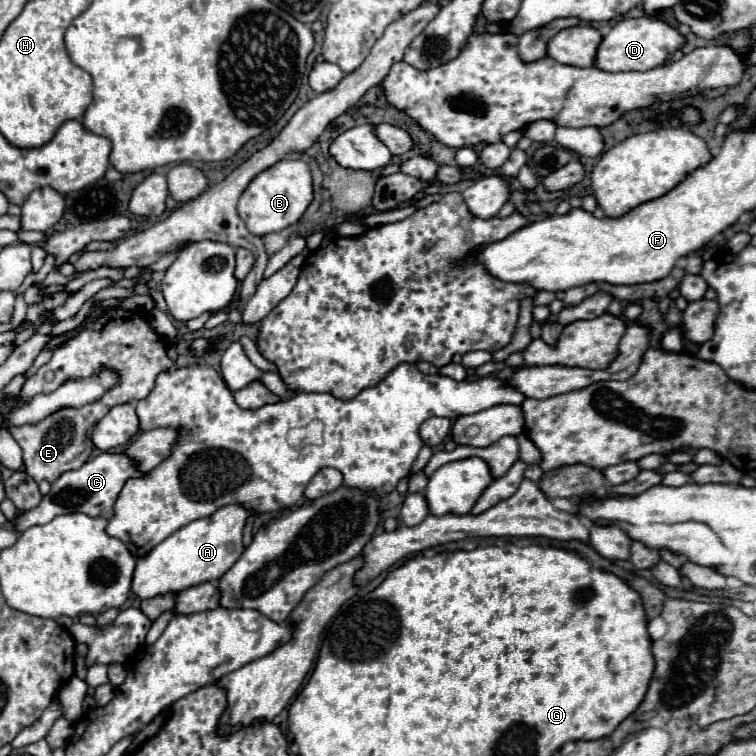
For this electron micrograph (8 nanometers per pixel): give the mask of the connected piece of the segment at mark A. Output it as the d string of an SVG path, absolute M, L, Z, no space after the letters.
M236 503L220 507L210 517L196 519L178 529L160 545L156 545L146 557L138 559L132 591L140 599L150 599L168 591L182 591L204 581L218 581L236 563L236 559L240 559L244 551L242 529L246 525L246 519L252 515L256 515L252 509Z

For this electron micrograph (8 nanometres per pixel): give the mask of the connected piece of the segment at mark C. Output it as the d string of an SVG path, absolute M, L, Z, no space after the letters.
M100 453L94 459L86 461L80 469L66 471L64 475L60 475L60 479L56 479L52 483L50 493L42 497L38 507L34 507L30 511L22 511L20 515L16 515L14 529L18 533L22 533L32 525L44 525L44 523L48 523L54 517L64 515L64 513L86 513L90 517L110 519L112 517L112 505L114 505L120 489L124 487L126 479L140 477L140 475L142 473L136 469L134 461L128 459L124 453Z

